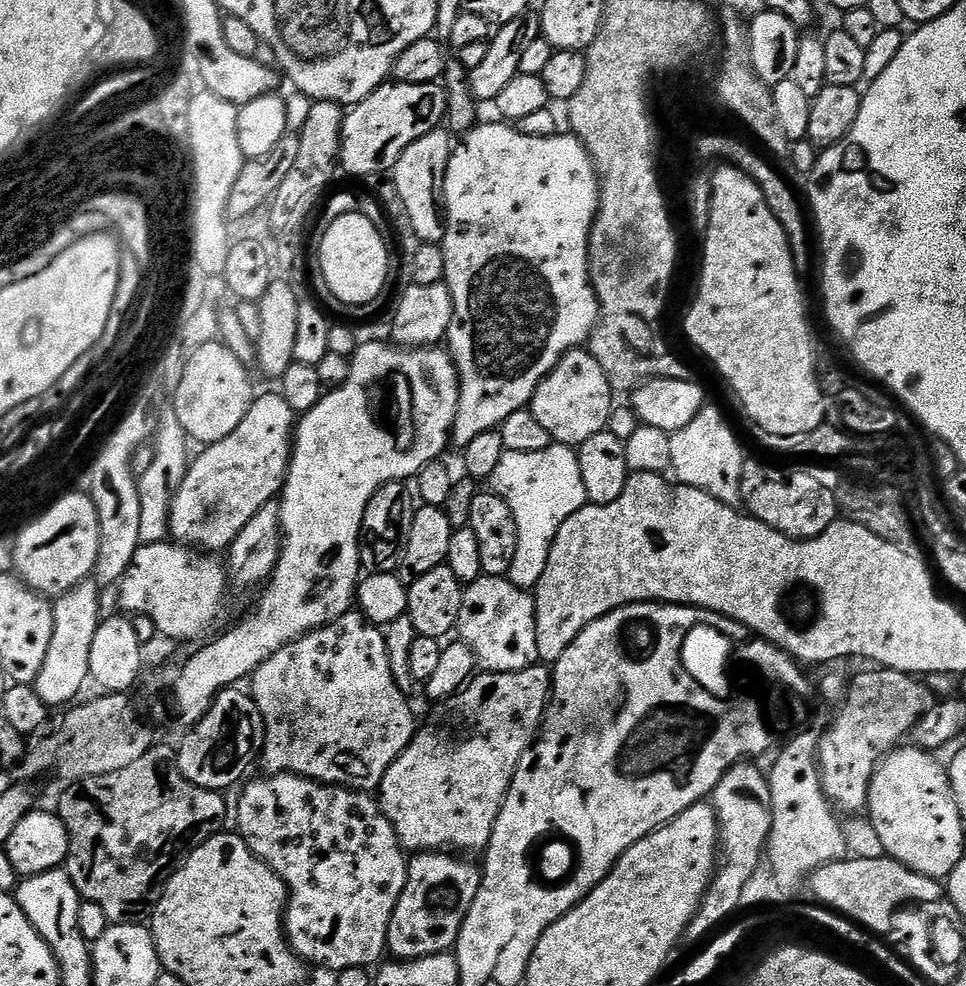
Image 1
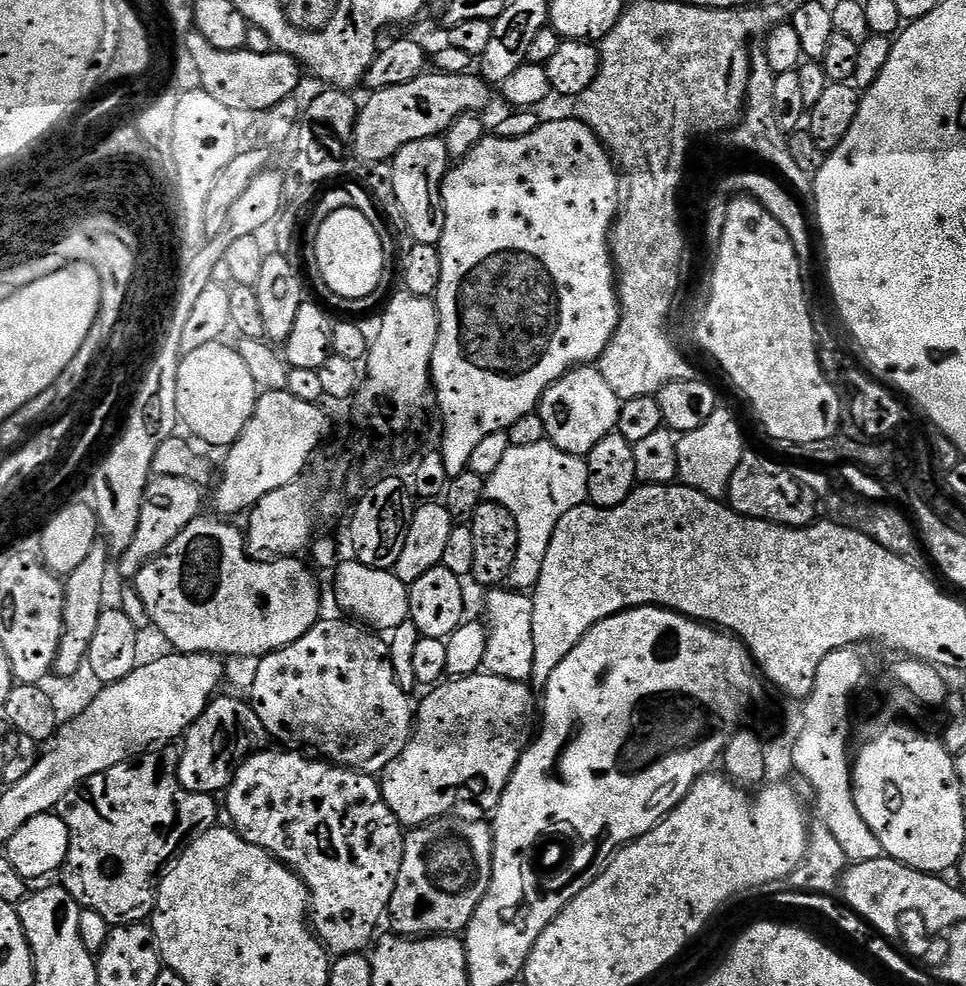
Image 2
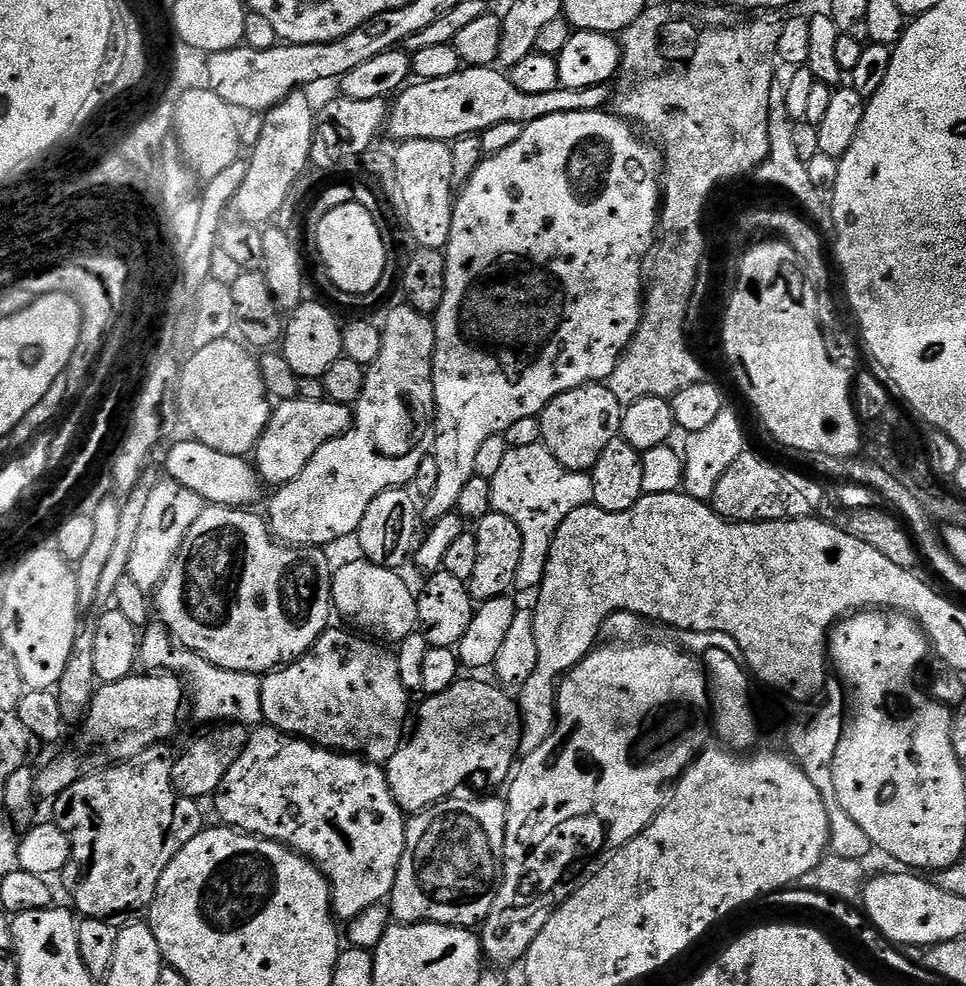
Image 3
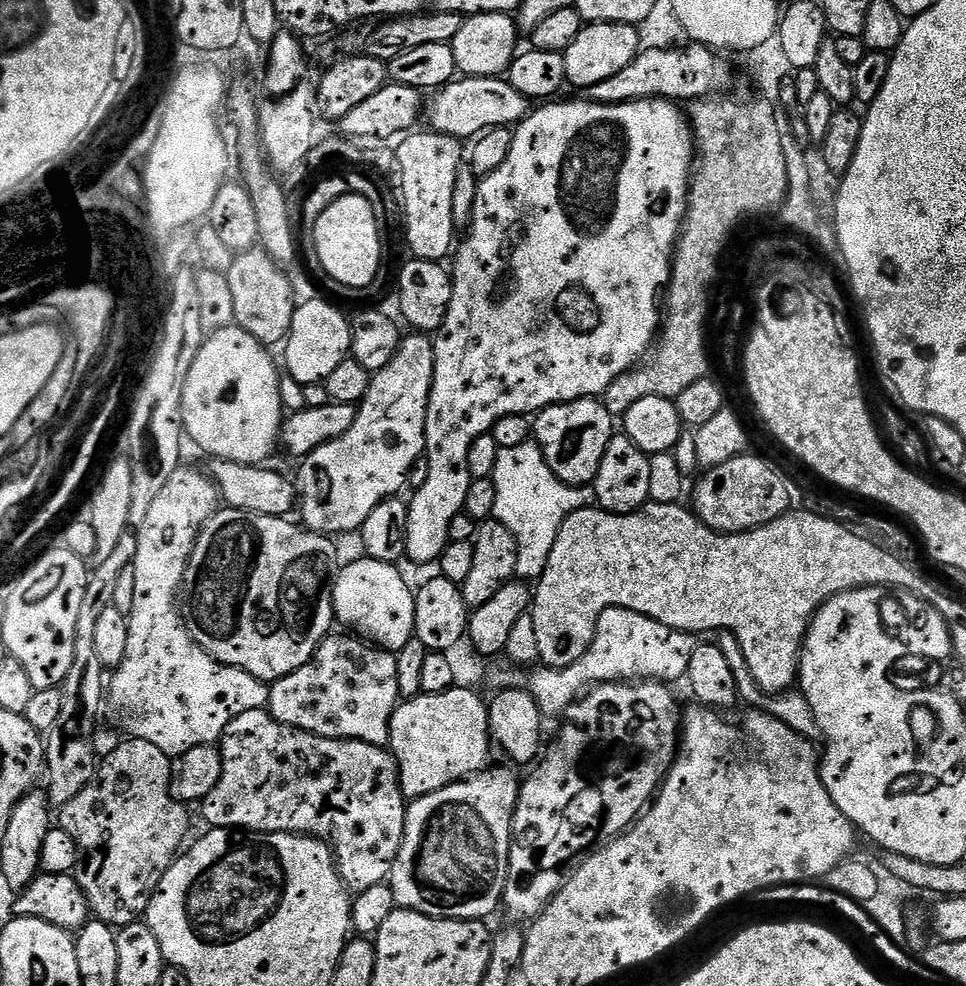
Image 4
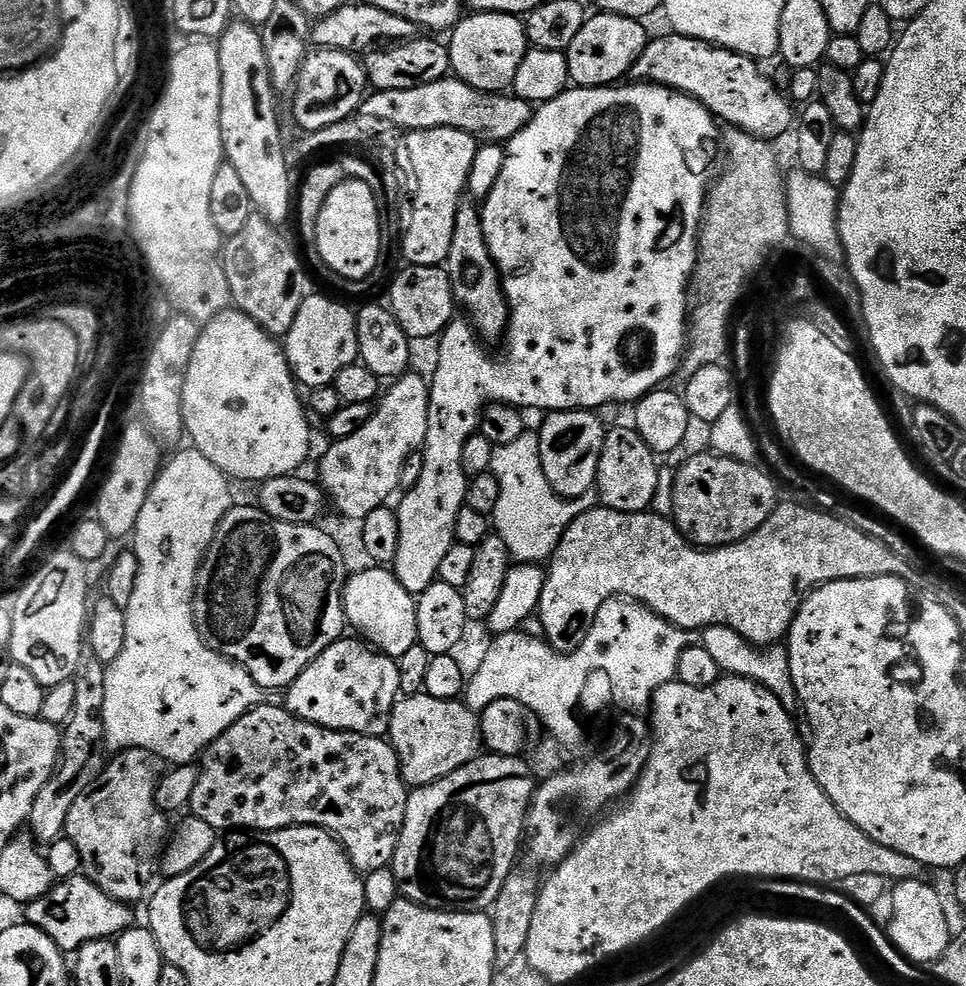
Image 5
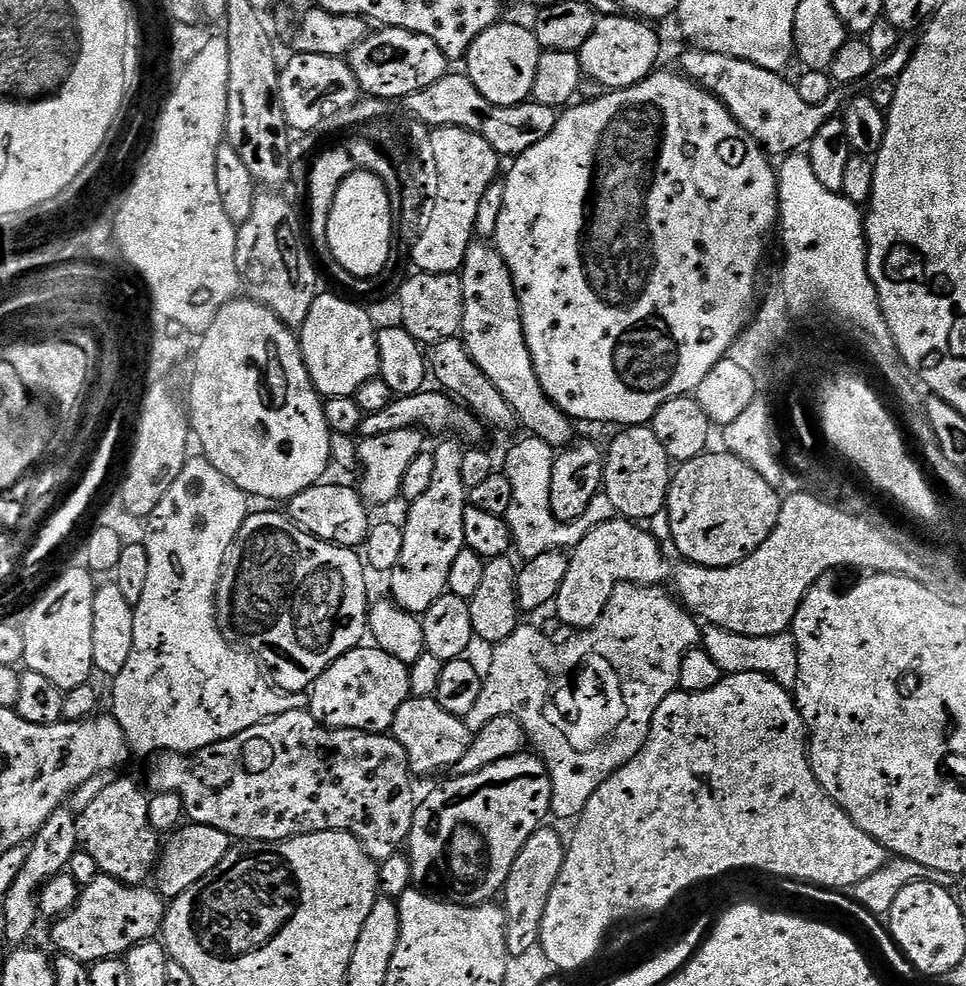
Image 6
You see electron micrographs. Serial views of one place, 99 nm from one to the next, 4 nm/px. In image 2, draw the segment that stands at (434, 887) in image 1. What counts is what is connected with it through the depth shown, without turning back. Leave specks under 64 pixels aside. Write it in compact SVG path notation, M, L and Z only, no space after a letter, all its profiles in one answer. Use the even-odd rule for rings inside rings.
M451 815L441 816L438 820L431 820L429 824L413 827L404 838L404 857L402 870L398 870L398 882L394 886L394 894L390 898L390 906L386 913L387 923L392 923L391 931L397 936L409 938L427 938L433 934L460 934L467 928L474 910L478 910L478 902L482 902L488 893L492 881L492 829L487 823L480 820L452 820Z

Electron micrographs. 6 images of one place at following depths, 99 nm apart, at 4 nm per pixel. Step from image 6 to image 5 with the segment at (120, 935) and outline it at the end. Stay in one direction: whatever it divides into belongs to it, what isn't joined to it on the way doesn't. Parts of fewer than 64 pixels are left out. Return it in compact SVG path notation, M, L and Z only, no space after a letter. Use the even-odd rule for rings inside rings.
M77 874L54 883L46 895L31 899L24 909L24 919L27 923L33 924L38 930L42 930L42 934L49 936L59 946L61 952L75 954L88 940L115 938L121 932L133 927L132 912L133 909L129 905L110 898L97 884L90 882L87 876Z

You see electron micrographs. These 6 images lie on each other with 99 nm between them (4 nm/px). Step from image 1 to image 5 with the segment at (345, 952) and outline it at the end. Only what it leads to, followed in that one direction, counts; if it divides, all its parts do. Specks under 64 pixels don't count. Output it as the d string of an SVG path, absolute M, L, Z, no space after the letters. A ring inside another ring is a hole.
M269 702L267 704L259 704L257 708L250 709L242 718L238 718L238 722L234 722L234 726L226 729L204 751L198 767L200 769L200 777L194 786L190 812L191 815L202 818L202 822L206 822L211 828L217 830L223 830L223 828L253 828L256 834L277 832L279 828L295 828L297 826L324 828L339 840L344 848L344 853L348 856L348 861L353 864L357 872L361 874L377 872L391 865L398 846L400 831L406 818L406 806L408 805L410 789L405 784L400 773L400 760L396 757L396 752L387 739L378 736L363 736L357 732L339 732L329 728L320 728L316 724L299 720L294 713L288 711L287 707L280 705L279 708L275 702Z

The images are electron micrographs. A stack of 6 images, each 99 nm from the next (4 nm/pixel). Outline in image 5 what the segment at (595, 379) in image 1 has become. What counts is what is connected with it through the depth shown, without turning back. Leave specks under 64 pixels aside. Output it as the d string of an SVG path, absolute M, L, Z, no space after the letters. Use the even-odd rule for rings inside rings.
M592 410L550 412L543 418L544 425L538 428L538 435L542 470L546 474L546 482L550 482L550 486L563 500L589 495L596 487L598 462L606 431L605 424Z

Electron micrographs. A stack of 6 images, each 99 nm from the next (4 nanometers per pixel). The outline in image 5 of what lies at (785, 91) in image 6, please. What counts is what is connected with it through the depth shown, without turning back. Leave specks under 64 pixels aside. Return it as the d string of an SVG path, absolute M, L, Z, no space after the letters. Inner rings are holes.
M667 34L649 39L644 47L644 53L637 58L632 67L630 76L633 81L660 84L664 88L672 88L684 96L693 96L698 103L706 106L717 121L725 125L738 128L759 140L775 141L775 136L784 136L794 128L794 104L783 91L776 89L776 84L763 72L761 65L751 56L743 56L731 52L729 48L719 48L717 44L708 44L705 40L695 40L689 36Z

